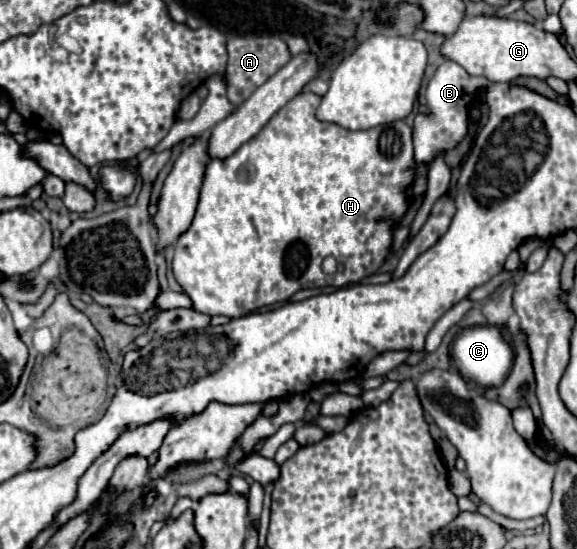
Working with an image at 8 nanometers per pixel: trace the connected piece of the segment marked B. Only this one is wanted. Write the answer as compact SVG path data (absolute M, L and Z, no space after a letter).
M446 59L438 67L438 71L434 73L434 77L430 79L430 83L426 87L426 101L428 101L430 115L416 115L416 123L414 123L414 159L416 159L416 163L434 161L434 157L440 151L452 149L464 139L464 135L468 131L468 105L470 105L476 89L484 87L484 85L486 85L486 79L468 75L468 71L464 71L464 67L460 67L452 59Z

